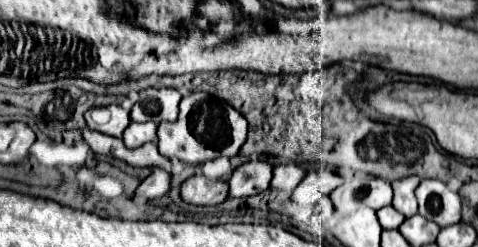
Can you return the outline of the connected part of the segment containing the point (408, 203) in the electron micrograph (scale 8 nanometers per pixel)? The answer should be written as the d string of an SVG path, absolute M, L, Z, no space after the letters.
M410 176L410 178L402 178L402 180L392 182L392 188L394 188L392 206L396 206L406 218L410 218L418 212L418 202L414 196L414 190L418 188L418 184L420 184L418 176Z

